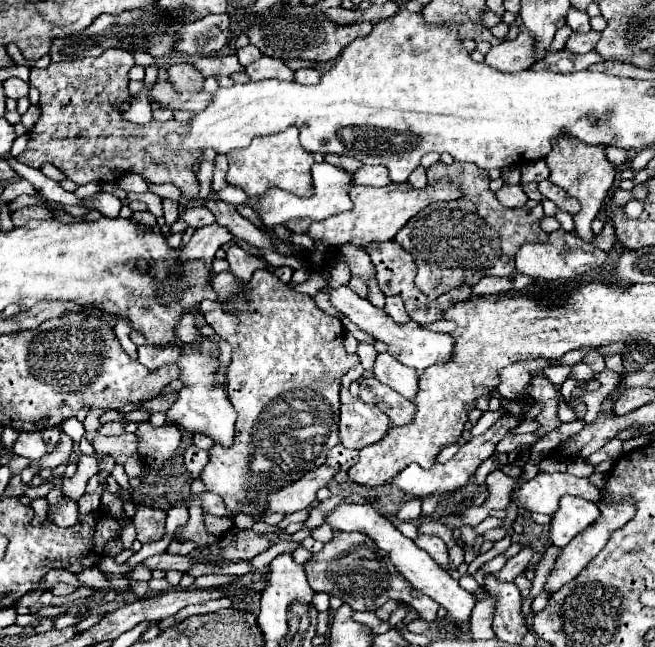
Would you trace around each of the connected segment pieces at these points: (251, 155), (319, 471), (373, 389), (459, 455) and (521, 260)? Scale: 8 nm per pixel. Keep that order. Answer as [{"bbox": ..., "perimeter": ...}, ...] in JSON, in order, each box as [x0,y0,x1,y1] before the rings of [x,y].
[{"bbox":[227,127,313,197],"perimeter":[[[289,127],[283,133],[275,135],[265,135],[265,137],[255,137],[249,147],[245,149],[235,149],[227,153],[229,161],[229,171],[227,171],[227,183],[241,187],[249,197],[259,197],[267,187],[277,185],[283,191],[289,191],[297,197],[311,195],[311,165],[313,155],[307,153],[299,145],[299,129]]]},{"bbox":[263,465,335,513],"perimeter":[[[323,465],[305,473],[299,481],[293,481],[277,491],[269,491],[263,511],[269,513],[295,513],[309,507],[315,501],[319,487],[325,487],[335,475],[335,469]]]},{"bbox":[359,377,415,425],"perimeter":[[[363,377],[361,381],[361,391],[359,397],[365,403],[377,405],[389,419],[393,425],[403,425],[409,423],[415,415],[415,405],[409,399],[403,399],[403,395],[399,395],[395,389],[387,387],[385,383],[381,383],[377,377]]]},{"bbox":[391,417,519,497],"perimeter":[[[501,417],[495,425],[491,425],[483,435],[479,437],[473,437],[471,441],[467,441],[465,445],[459,447],[459,451],[453,455],[453,459],[445,461],[445,463],[435,463],[431,469],[423,469],[419,467],[417,463],[411,463],[409,467],[405,467],[399,475],[395,475],[391,479],[391,489],[399,489],[403,491],[405,495],[415,495],[415,497],[425,497],[425,495],[431,495],[431,493],[437,493],[437,491],[455,491],[459,489],[461,485],[467,483],[469,475],[477,471],[477,467],[495,453],[495,445],[509,433],[511,427],[517,427],[519,425],[519,417]]]},{"bbox":[517,229,607,281],"perimeter":[[[557,229],[553,233],[549,233],[547,241],[541,243],[525,243],[519,247],[517,251],[517,273],[533,277],[533,279],[545,279],[545,281],[557,281],[557,279],[571,279],[575,275],[583,275],[599,265],[603,265],[607,259],[607,253],[599,251],[597,247],[593,247],[593,243],[585,243],[583,239],[579,239],[575,233]]]}]

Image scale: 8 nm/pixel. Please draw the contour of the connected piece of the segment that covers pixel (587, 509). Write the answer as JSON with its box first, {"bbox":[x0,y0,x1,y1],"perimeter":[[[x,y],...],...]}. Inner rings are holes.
{"bbox":[551,495,599,547],"perimeter":[[[565,495],[551,519],[551,543],[565,547],[575,535],[585,531],[599,517],[599,507],[593,501]]]}

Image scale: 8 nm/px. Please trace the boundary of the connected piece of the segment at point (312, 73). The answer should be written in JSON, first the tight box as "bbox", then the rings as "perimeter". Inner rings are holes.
{"bbox":[295,69,323,83],"perimeter":[[[297,69],[295,71],[295,81],[297,83],[317,83],[321,79],[323,71],[321,69]]]}

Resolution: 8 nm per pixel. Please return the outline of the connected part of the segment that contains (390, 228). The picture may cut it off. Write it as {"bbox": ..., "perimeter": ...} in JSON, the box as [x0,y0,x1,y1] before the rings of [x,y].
{"bbox":[307,181,459,247],"perimeter":[[[439,181],[435,187],[427,185],[425,189],[413,189],[409,183],[403,183],[395,187],[395,183],[389,183],[385,187],[351,187],[349,197],[353,201],[353,209],[337,213],[335,217],[323,219],[319,223],[311,223],[307,229],[307,235],[315,243],[323,243],[325,247],[339,247],[343,243],[353,243],[353,245],[369,245],[369,243],[379,243],[379,241],[391,241],[395,233],[413,217],[417,215],[423,207],[435,201],[451,201],[457,199],[459,189],[447,181]]]}

